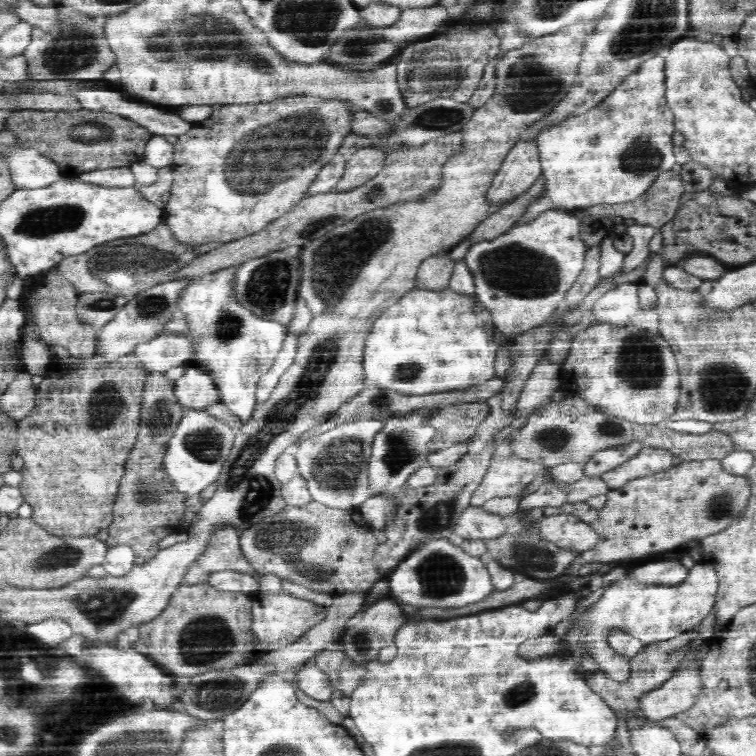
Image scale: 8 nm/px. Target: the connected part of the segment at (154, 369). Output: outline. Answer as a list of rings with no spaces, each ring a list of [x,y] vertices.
[[[156,335],[146,342],[138,343],[131,350],[138,360],[138,366],[146,370],[146,374],[162,373],[178,365],[187,365],[190,354],[190,339],[186,335]]]

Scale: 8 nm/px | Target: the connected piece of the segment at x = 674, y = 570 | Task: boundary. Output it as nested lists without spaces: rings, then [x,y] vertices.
[[[658,560],[634,568],[632,572],[628,572],[628,579],[644,586],[675,585],[686,578],[688,571],[676,560]]]

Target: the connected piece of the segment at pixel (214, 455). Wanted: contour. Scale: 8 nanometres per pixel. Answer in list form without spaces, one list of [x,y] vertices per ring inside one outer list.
[[[183,409],[182,418],[171,438],[170,450],[165,458],[165,469],[178,490],[192,495],[218,480],[227,458],[230,457],[235,438],[236,430],[207,410]]]

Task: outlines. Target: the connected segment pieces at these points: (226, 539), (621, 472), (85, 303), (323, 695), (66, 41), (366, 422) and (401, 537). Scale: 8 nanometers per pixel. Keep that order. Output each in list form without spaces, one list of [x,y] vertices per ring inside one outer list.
[[[223,520],[212,524],[204,550],[202,554],[198,554],[194,563],[208,574],[232,570],[258,578],[240,551],[239,534],[237,526],[232,526]]]
[[[643,446],[640,452],[630,458],[628,462],[624,462],[608,472],[603,472],[601,476],[611,489],[616,489],[624,486],[629,480],[674,467],[672,459],[673,455],[666,450]]]
[[[84,293],[76,300],[77,320],[88,324],[95,331],[111,320],[129,300],[120,294]]]
[[[313,661],[302,664],[295,673],[297,677],[295,682],[302,692],[316,700],[331,699],[333,687],[329,676],[322,672]]]
[[[58,5],[56,24],[50,30],[36,26],[32,42],[23,52],[30,58],[31,78],[41,81],[98,80],[104,72],[114,66],[117,54],[112,50],[104,28],[104,20],[82,12],[74,6]]]
[[[356,418],[338,424],[332,430],[299,442],[296,455],[297,465],[308,486],[314,501],[329,509],[358,510],[370,496],[368,490],[368,462],[371,457],[373,440],[384,421]]]
[[[552,317],[543,325],[511,337],[513,339],[513,354],[517,357],[503,377],[505,380],[504,390],[486,398],[489,413],[476,428],[474,436],[465,441],[467,454],[454,464],[434,469],[434,482],[418,488],[405,485],[398,488],[390,496],[388,503],[390,503],[392,510],[386,516],[386,524],[383,528],[386,542],[378,543],[374,548],[374,556],[372,556],[372,563],[378,571],[378,578],[388,579],[395,567],[423,544],[431,540],[447,539],[452,533],[452,528],[456,526],[460,515],[471,507],[472,495],[482,482],[494,455],[496,436],[514,422],[519,396],[523,391],[526,379],[539,363],[538,356],[542,354],[546,342],[550,340],[550,330],[552,330],[554,320],[555,318]]]

